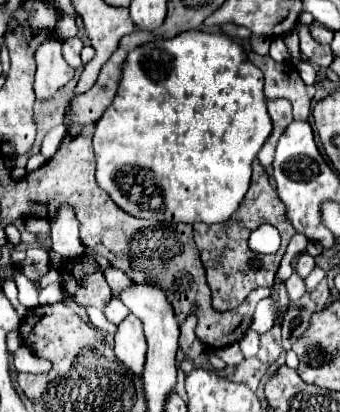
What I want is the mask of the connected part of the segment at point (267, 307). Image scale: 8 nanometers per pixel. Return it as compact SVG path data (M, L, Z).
M271 296L263 298L259 304L257 304L257 310L255 310L255 316L253 316L253 324L251 328L265 334L267 330L273 328L273 320L275 320L275 310L277 310L277 302Z

